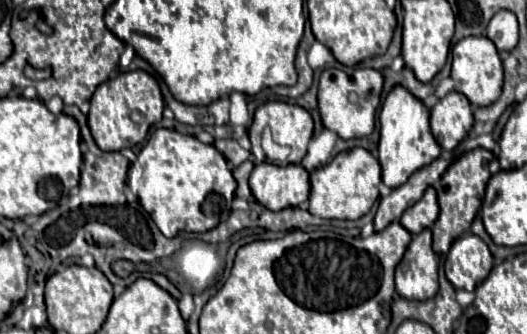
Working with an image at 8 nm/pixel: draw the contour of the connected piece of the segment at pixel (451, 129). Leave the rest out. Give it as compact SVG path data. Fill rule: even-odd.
M452 91L430 111L430 129L442 149L454 151L472 129L472 105L466 95Z

